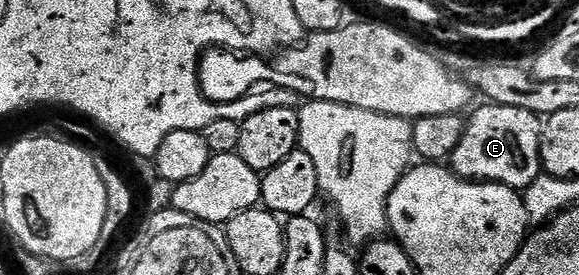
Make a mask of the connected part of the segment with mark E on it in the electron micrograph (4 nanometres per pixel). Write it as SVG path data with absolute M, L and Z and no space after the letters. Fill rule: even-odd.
M486 102L484 106L479 108L473 116L468 116L463 137L451 156L451 170L462 179L502 183L514 189L523 189L531 185L531 181L535 181L543 174L541 165L542 116L511 105Z

